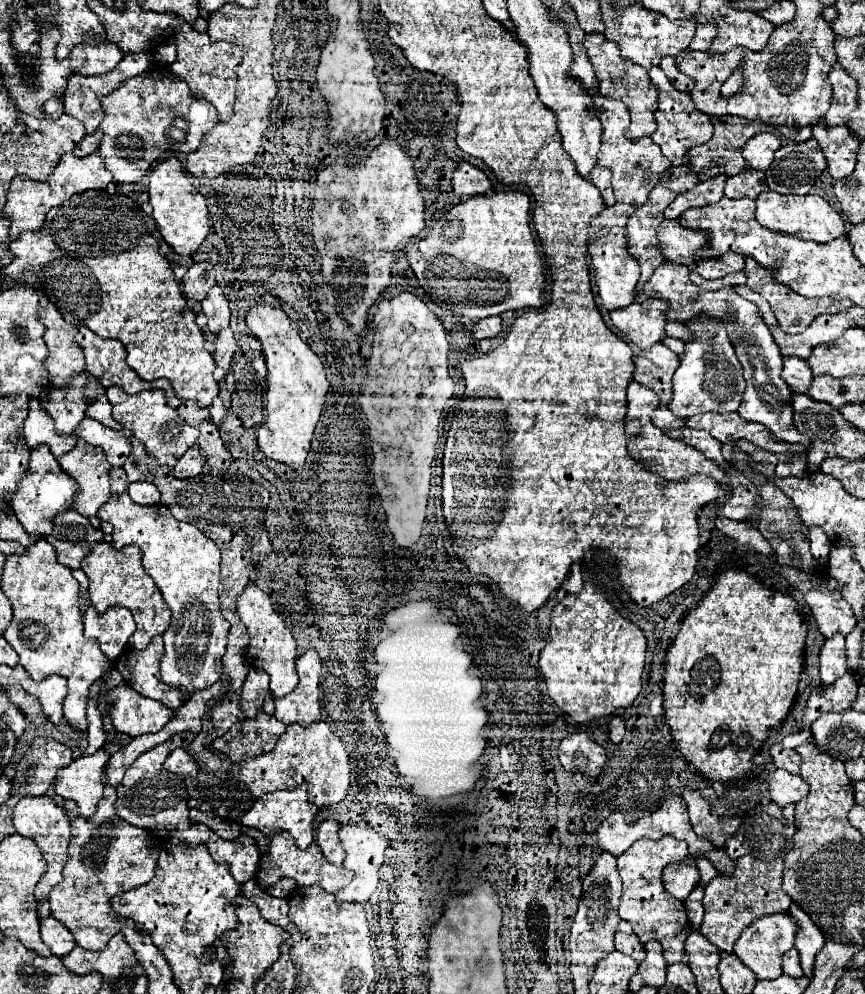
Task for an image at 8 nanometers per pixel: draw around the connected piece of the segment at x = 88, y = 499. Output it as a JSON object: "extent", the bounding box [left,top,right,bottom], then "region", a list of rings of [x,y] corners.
{"extent":[57,439,111,517],"region":[[[77,439],[77,445],[57,461],[61,469],[67,471],[81,487],[81,495],[77,495],[75,503],[77,513],[85,517],[97,515],[111,495],[111,465],[105,461],[103,451],[85,443],[83,439]]]}

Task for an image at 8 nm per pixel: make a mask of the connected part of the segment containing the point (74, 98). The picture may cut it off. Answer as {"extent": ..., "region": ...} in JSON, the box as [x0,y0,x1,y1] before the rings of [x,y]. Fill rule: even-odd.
{"extent":[63,75,111,133],"region":[[[71,75],[69,83],[67,83],[67,91],[63,97],[63,111],[75,119],[79,119],[85,125],[87,133],[93,133],[99,123],[103,121],[103,107],[101,107],[101,99],[105,95],[111,93],[111,85],[107,85],[105,91],[101,91],[101,87],[97,87],[97,91],[93,87],[83,85],[81,87],[81,77],[85,81],[85,75]],[[81,89],[93,89],[93,91],[81,91]]]}

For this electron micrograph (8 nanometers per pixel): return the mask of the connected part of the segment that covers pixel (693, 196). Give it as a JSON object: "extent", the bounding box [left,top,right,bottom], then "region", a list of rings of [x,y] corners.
{"extent":[665,173,727,219],"region":[[[719,173],[713,179],[703,181],[697,187],[693,187],[693,191],[677,195],[677,199],[669,203],[669,207],[665,209],[665,217],[677,219],[683,211],[691,207],[705,207],[705,205],[717,203],[724,196],[725,179],[727,179],[725,173]]]}

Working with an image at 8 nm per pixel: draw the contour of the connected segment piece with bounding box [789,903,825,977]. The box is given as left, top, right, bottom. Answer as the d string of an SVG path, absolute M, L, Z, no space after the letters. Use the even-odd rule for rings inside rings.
M795 903L789 909L791 917L797 921L797 935L795 935L795 949L799 951L801 957L801 967L805 975L813 975L813 961L817 951L821 951L821 947L825 945L825 937L819 931L819 927L809 919L809 915L805 911L801 911L801 907L797 907Z

